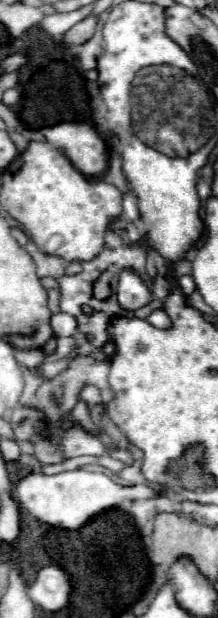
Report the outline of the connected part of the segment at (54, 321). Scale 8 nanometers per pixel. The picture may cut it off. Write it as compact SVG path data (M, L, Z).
M54 313L50 319L52 331L56 337L64 337L64 335L76 335L76 319L72 315L66 313Z

